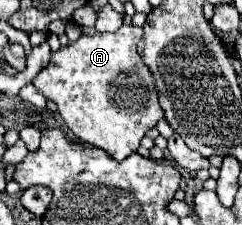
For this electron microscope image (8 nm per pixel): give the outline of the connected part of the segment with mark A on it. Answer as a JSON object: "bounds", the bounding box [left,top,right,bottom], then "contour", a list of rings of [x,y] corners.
{"bounds":[35,26,163,160],"contour":[[[121,26],[117,32],[111,34],[97,32],[93,36],[81,36],[77,42],[71,42],[57,52],[51,52],[49,64],[35,76],[35,88],[47,100],[53,100],[57,104],[59,114],[67,122],[69,130],[81,142],[105,150],[115,160],[125,160],[129,154],[133,154],[139,148],[145,132],[163,118],[163,110],[157,100],[155,78],[137,52],[137,42],[141,38],[143,28],[139,26]]]}

